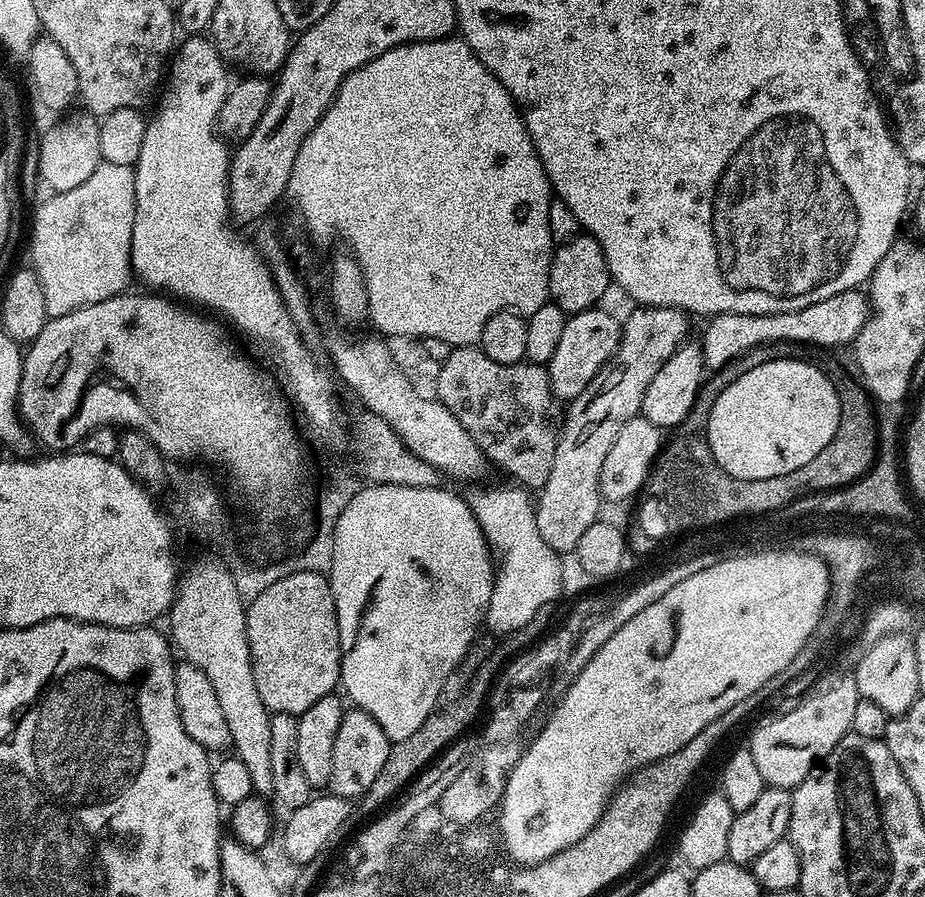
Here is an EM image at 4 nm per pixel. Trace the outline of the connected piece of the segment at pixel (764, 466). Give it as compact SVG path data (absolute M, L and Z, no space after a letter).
M807 359L776 360L762 362L754 370L746 370L746 375L737 378L736 384L723 392L718 403L714 404L713 449L720 456L728 472L737 474L774 474L785 472L786 466L803 466L815 458L838 432L838 394L830 382L825 369L810 364Z

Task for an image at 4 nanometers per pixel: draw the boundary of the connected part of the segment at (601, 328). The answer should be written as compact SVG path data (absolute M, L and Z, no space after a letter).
M604 306L587 308L585 312L573 312L562 326L562 338L558 338L558 350L548 359L548 385L557 401L571 402L590 386L590 382L609 358L616 353L622 324L615 320Z

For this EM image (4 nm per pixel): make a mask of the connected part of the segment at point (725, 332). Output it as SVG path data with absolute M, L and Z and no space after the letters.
M853 290L851 292L839 292L834 294L830 298L822 298L822 302L814 302L810 306L806 306L802 310L794 310L793 312L779 312L778 314L734 314L733 312L727 312L721 316L711 317L707 321L708 324L704 328L704 340L702 339L702 359L704 361L705 369L715 370L722 367L724 364L730 362L732 359L738 359L744 352L750 350L752 347L758 347L760 344L772 344L772 343L792 343L792 344L803 344L805 346L813 346L817 344L820 348L836 348L839 344L851 345L855 341L856 336L862 330L862 326L868 321L870 315L870 305L868 303L867 295L863 291Z

